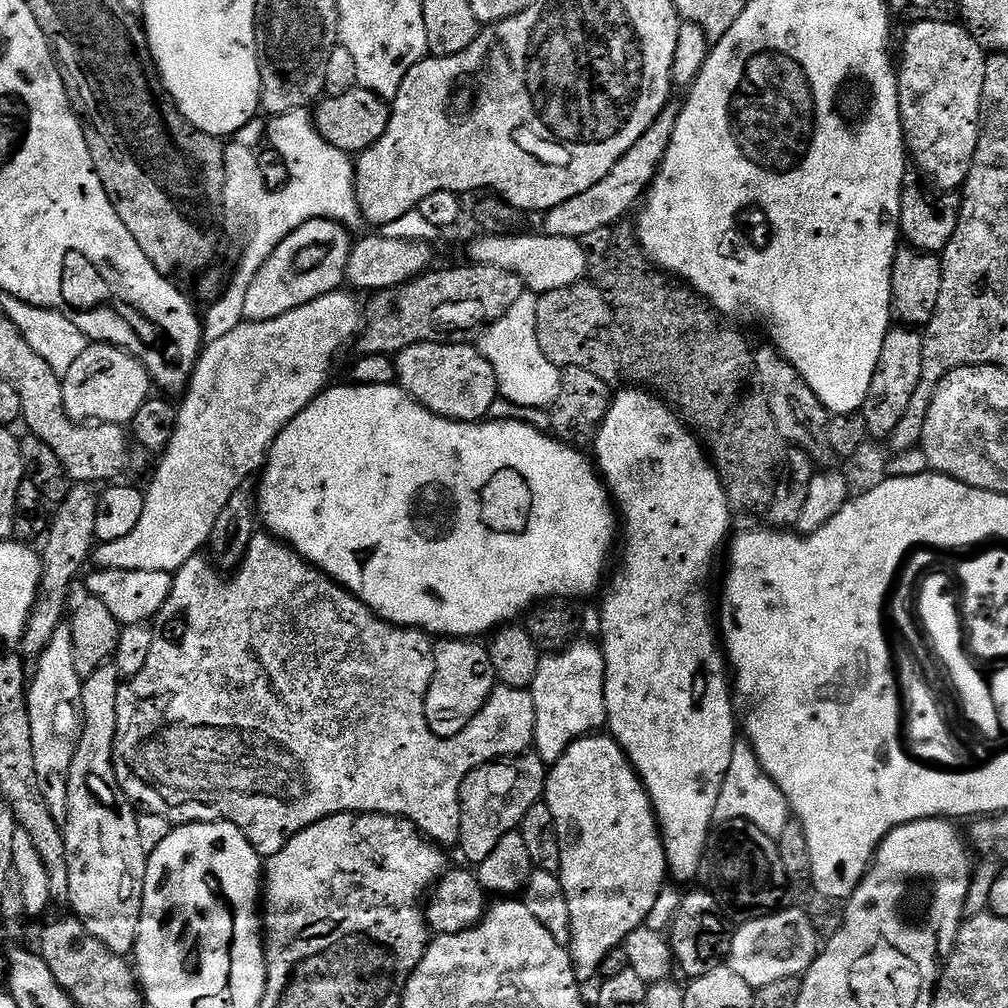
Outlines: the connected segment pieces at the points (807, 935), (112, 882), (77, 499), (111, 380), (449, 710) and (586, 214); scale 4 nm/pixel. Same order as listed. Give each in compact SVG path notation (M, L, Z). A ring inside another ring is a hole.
M803 907L787 908L777 910L771 916L759 916L756 920L741 923L737 927L740 929L735 929L732 932L730 967L734 970L734 974L738 974L738 978L743 978L753 990L762 986L770 986L770 982L779 982L782 978L790 978L791 976L803 977L808 967L816 961L818 937L814 926L810 922L807 911Z
M105 662L94 674L83 677L80 686L78 709L84 715L84 729L80 741L75 741L68 775L68 809L62 821L62 831L66 842L66 866L70 874L67 903L77 920L98 938L112 952L128 954L135 949L138 926L142 914L144 879L148 869L149 853L144 851L142 838L138 838L138 812L132 801L124 797L124 792L116 781L116 771L112 765L112 751L116 741L118 726L118 706L116 699L120 693L122 677L116 672L112 662Z
M77 483L69 487L63 502L55 505L53 512L56 513L52 516L52 525L49 526L48 537L44 540L44 552L42 548L40 591L36 593L36 605L32 607L22 641L25 657L40 656L42 650L46 648L46 642L50 642L50 638L53 637L54 630L61 627L63 620L60 619L63 616L65 619L66 609L69 607L68 591L72 588L72 579L79 574L80 567L87 560L89 563L94 552L97 499L97 493L89 485ZM64 607L66 607L65 612Z
M89 343L78 362L62 377L64 409L77 422L131 425L134 414L149 400L154 385L148 371L130 352L112 344Z
M472 638L437 639L432 653L432 677L424 699L428 729L444 740L458 735L466 730L466 726L470 726L497 687L494 666L490 666L490 654L483 643Z
M669 102L662 110L662 114L658 114L650 130L646 130L646 134L642 134L642 138L638 138L638 142L634 142L634 146L630 146L630 150L626 150L622 158L618 158L618 162L610 170L610 174L602 178L602 182L594 182L590 190L569 198L567 202L562 202L562 206L551 208L543 217L543 235L583 241L585 238L603 233L603 228L611 229L619 225L625 219L623 216L632 207L635 209L641 203L642 197L656 177L656 171L666 156L666 150L670 148L670 138L674 138L674 126L680 117L680 110L679 103Z

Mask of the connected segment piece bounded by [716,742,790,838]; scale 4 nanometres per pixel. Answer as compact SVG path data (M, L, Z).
M737 742L734 746L734 754L730 758L730 770L726 770L724 781L722 782L722 790L718 794L716 820L720 822L725 820L745 820L754 826L758 826L758 830L762 830L762 834L779 838L782 830L786 830L789 819L790 809L786 798L782 794L782 790L778 790L776 783L764 773L751 746L746 742Z

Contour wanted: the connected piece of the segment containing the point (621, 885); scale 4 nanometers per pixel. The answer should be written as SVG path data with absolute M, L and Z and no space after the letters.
M589 734L575 740L559 762L548 768L542 800L554 818L556 841L560 847L558 875L570 916L572 969L577 980L587 982L603 969L606 954L621 947L634 930L647 925L650 910L654 902L658 902L658 894L665 888L669 875L664 840L660 837L656 812L644 783L636 775L628 755L608 734Z

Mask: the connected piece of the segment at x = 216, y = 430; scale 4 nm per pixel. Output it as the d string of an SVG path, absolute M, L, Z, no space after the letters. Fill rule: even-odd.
M337 290L326 294L322 298L314 298L314 302L306 302L306 306L298 306L294 310L290 310L286 314L282 314L278 318L270 318L266 322L258 322L257 320L249 320L240 324L234 330L230 330L230 334L218 338L218 342L207 342L203 345L200 357L196 359L196 369L192 371L192 376L188 380L188 386L182 393L182 399L179 401L176 410L176 425L174 426L174 434L170 438L168 448L159 457L160 465L151 473L152 481L149 482L148 488L144 492L144 509L142 510L142 518L138 518L138 526L134 526L134 530L130 530L130 534L126 534L126 538L118 538L101 543L94 552L94 564L97 569L113 568L114 570L122 570L123 572L137 572L138 570L146 570L147 572L166 572L174 574L181 568L189 558L197 555L207 545L208 539L212 537L214 530L214 522L218 522L218 514L222 514L226 502L230 502L230 494L234 494L234 490L238 490L245 482L251 481L263 469L267 458L268 451L272 448L272 444L276 441L276 435L284 429L289 422L296 417L302 410L306 410L306 406L310 406L310 402L315 396L320 395L325 388L329 387L328 371L332 368L332 359L340 352L340 347L347 340L355 341L362 331L362 304L351 296L351 291Z

